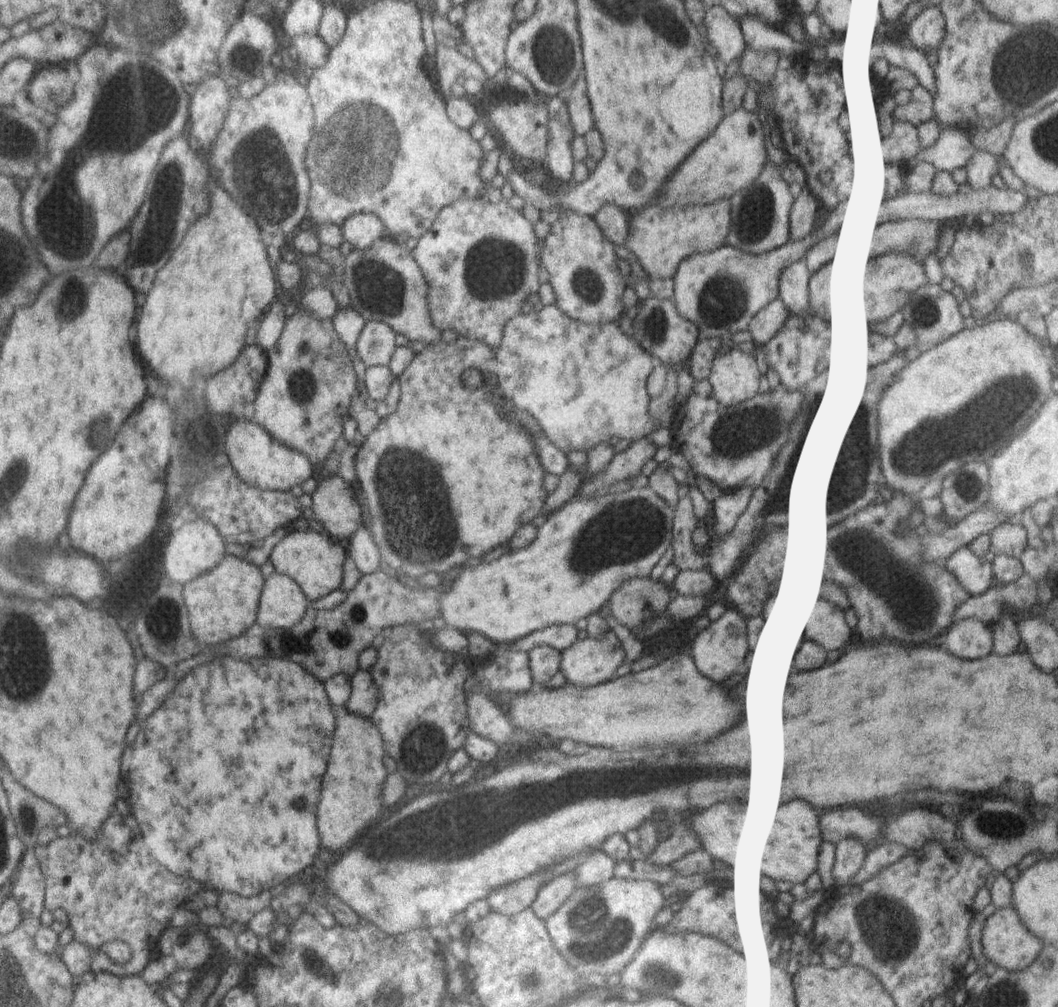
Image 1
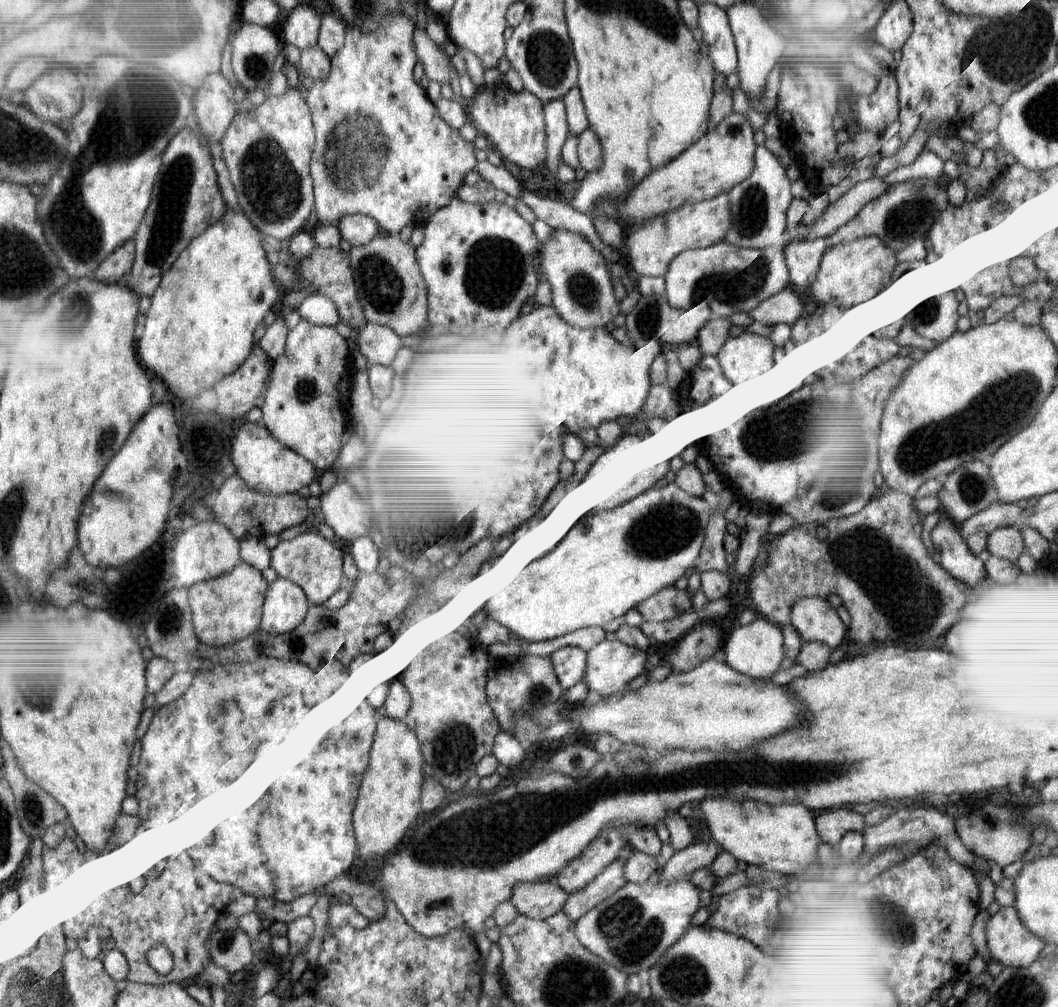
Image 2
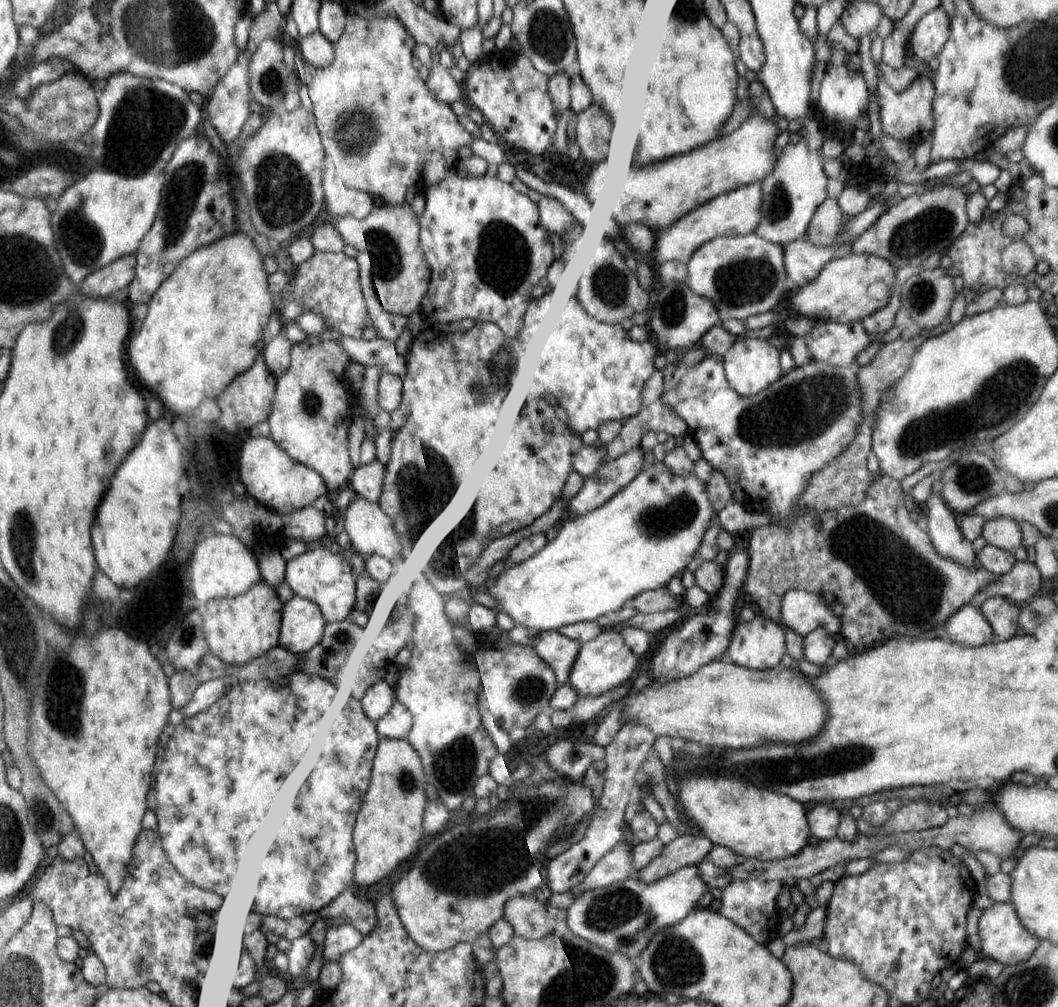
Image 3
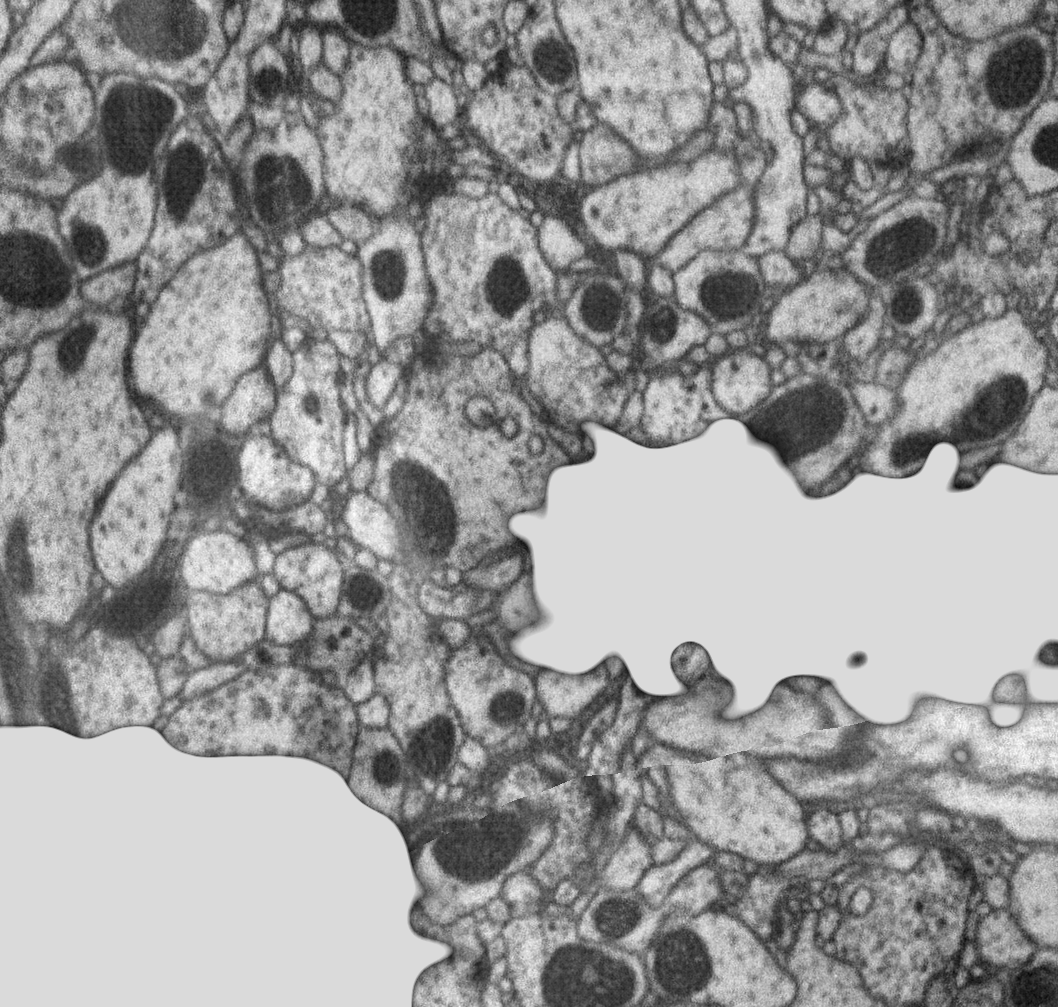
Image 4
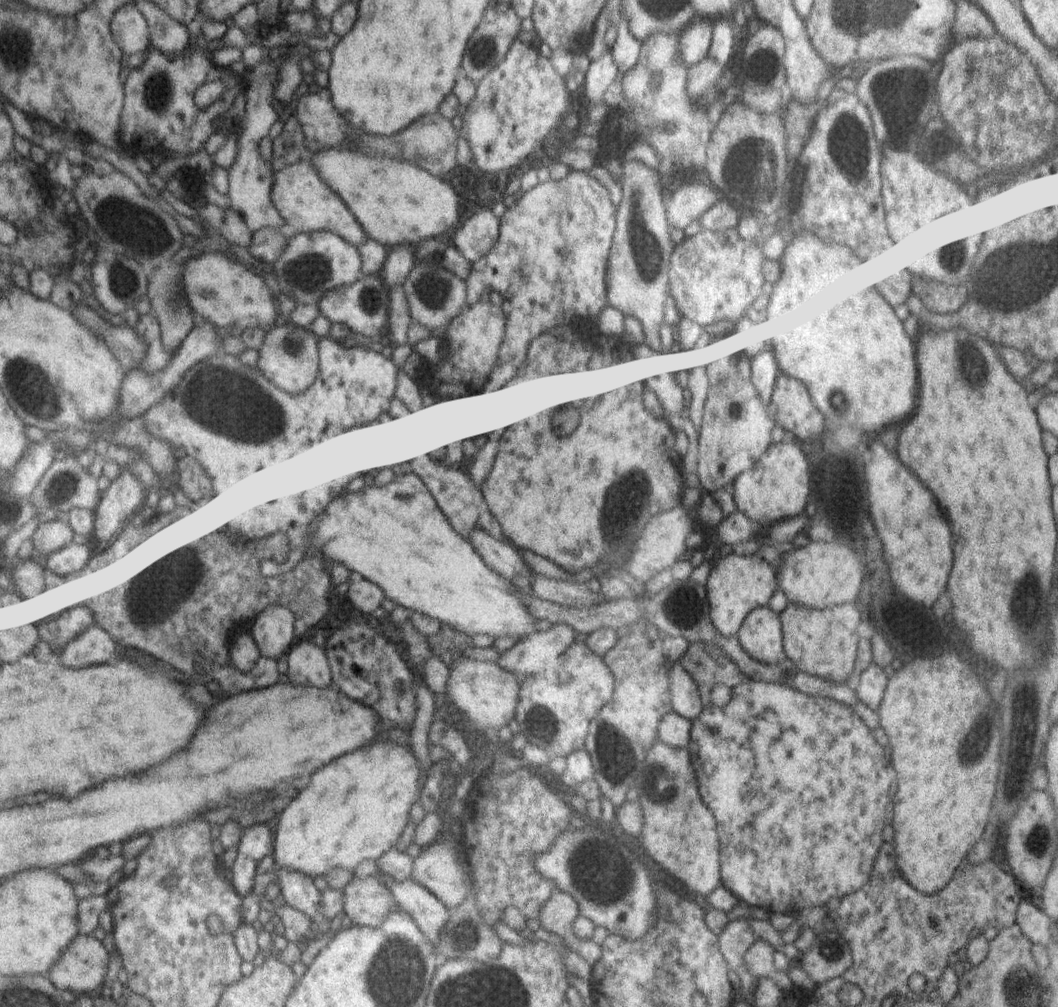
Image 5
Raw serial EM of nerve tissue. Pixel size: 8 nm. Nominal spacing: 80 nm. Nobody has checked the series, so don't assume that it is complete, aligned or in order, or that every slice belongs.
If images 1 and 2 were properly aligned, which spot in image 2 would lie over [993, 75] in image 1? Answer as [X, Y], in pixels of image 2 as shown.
[957, 64]

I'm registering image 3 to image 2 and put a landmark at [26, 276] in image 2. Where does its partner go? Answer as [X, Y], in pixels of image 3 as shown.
[22, 281]

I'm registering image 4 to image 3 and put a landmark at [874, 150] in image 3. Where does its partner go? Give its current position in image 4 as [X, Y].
[848, 161]

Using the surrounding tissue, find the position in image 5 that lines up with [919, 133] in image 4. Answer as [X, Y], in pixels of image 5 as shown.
[117, 110]

